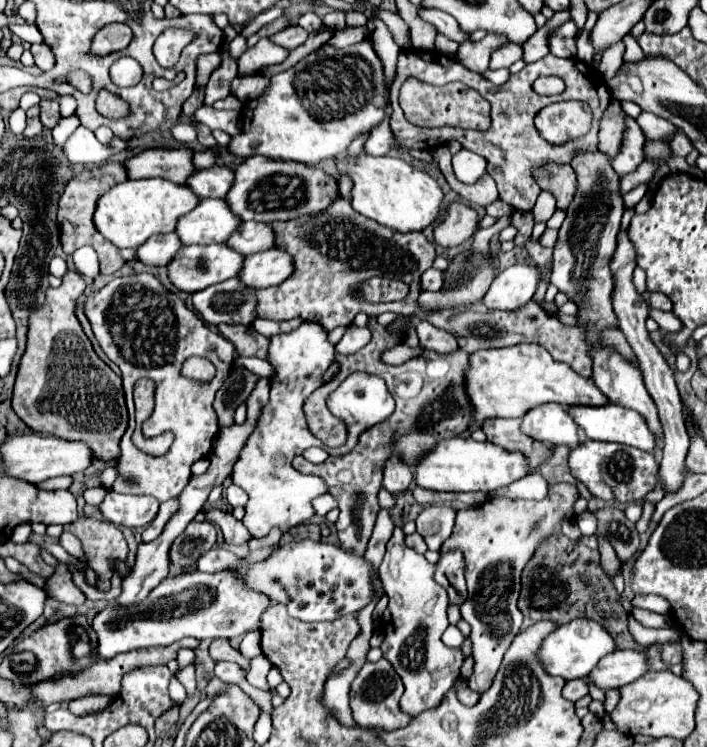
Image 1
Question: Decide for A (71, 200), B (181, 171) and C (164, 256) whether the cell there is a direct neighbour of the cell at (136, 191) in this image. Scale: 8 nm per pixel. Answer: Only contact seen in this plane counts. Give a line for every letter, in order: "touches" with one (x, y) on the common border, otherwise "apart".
A: touches (95, 211)
B: touches (158, 177)
C: touches (153, 235)

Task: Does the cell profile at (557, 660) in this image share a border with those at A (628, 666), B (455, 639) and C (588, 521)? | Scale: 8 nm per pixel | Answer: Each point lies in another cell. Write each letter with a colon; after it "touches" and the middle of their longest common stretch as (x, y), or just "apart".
A: touches (599, 661)
B: apart
C: apart

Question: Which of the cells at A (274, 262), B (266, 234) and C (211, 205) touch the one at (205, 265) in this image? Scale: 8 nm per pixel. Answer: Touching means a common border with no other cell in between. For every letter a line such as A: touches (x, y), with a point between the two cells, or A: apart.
A: touches (242, 267)
B: touches (234, 249)
C: touches (204, 244)

